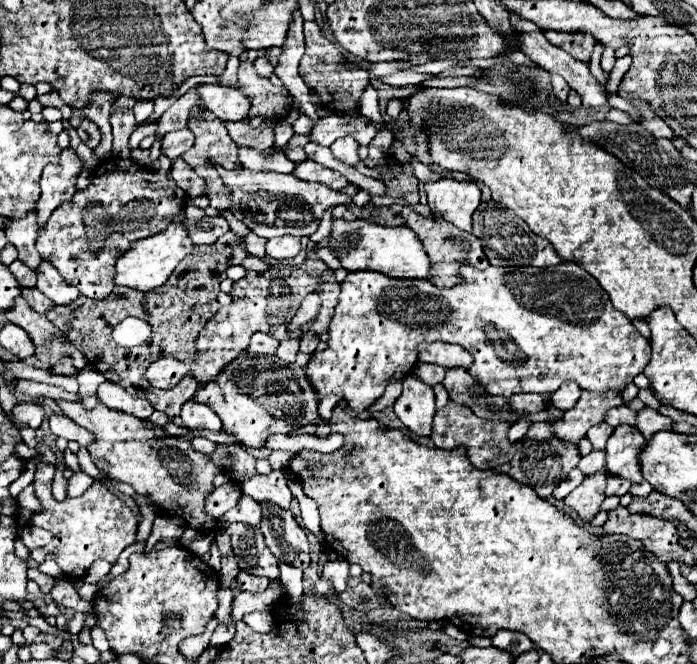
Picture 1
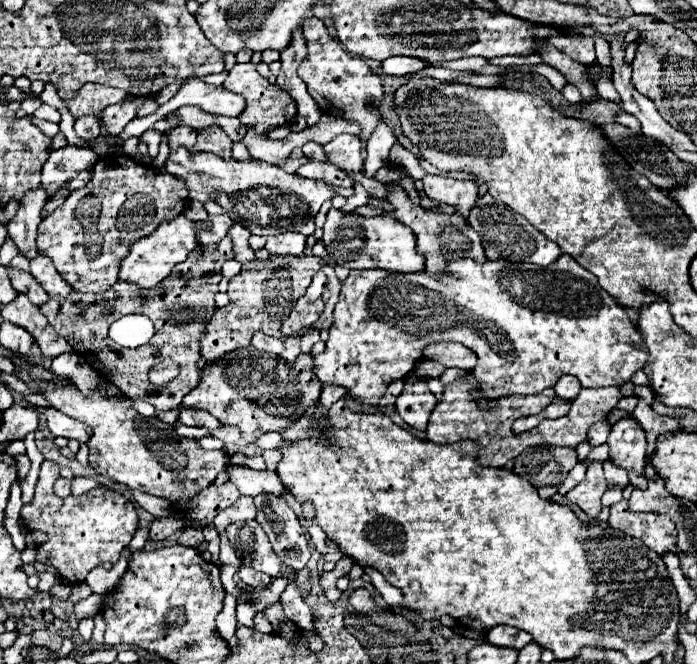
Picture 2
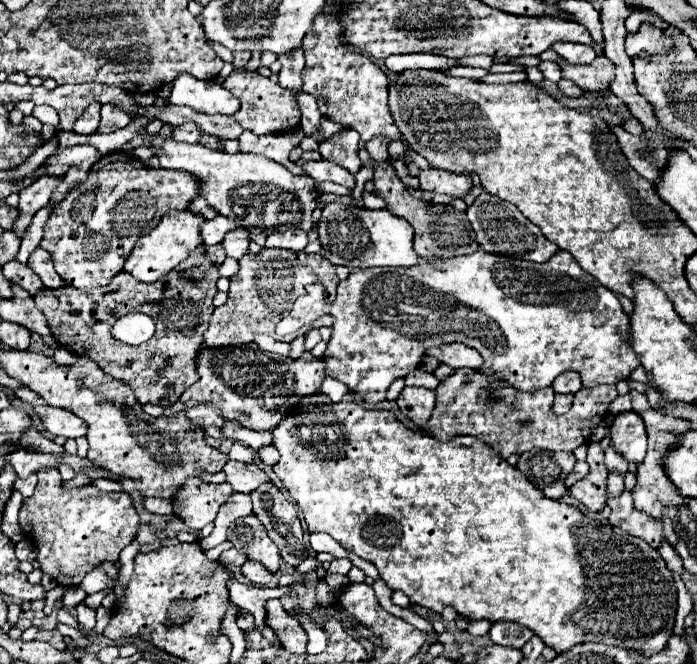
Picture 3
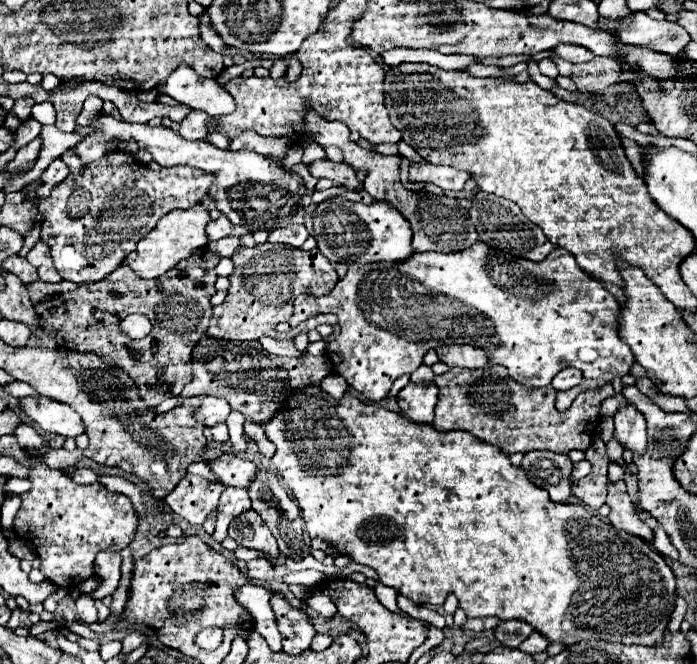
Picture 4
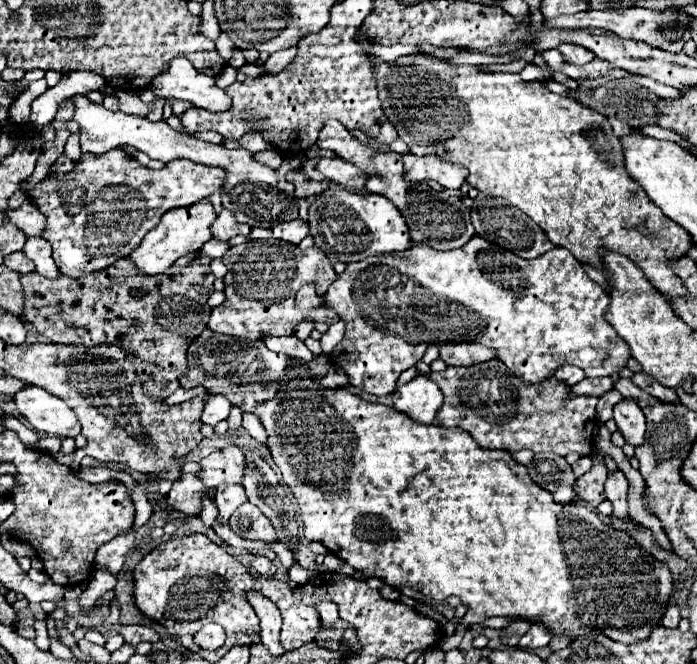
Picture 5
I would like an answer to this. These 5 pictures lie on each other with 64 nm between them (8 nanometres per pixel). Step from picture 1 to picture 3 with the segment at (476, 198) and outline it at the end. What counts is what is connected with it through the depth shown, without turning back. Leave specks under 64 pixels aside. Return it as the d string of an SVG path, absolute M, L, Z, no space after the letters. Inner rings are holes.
M436 168L422 170L418 180L422 184L422 190L448 194L452 198L462 198L462 200L472 190L470 176L462 176L462 174L454 174L454 172L446 172L446 170L436 170Z

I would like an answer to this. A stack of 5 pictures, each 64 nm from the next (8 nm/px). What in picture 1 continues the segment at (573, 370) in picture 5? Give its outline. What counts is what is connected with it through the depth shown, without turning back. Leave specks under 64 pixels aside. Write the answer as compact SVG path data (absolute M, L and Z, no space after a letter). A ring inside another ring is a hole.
M566 382L566 384L562 384L562 386L558 388L556 394L552 394L550 404L552 404L554 408L566 412L566 410L570 410L570 408L576 406L576 400L580 398L580 392L582 392L582 390L578 388L576 382Z

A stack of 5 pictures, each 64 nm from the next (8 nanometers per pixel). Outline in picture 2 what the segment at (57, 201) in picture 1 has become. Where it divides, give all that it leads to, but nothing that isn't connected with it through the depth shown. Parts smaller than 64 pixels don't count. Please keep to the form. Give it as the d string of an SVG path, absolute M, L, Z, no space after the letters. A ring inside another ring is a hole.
M67 145L61 149L52 151L48 162L42 168L42 188L48 194L48 200L56 196L58 190L66 188L66 184L86 168L92 168L96 164L98 156L92 148L76 148Z

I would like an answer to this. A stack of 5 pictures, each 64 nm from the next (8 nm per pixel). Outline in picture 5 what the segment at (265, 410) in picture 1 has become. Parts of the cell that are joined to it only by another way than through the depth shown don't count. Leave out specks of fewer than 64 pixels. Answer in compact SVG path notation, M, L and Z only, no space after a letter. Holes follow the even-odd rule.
M208 328L202 332L200 338L196 338L188 348L188 374L180 380L182 388L194 388L204 386L210 394L222 394L226 396L232 406L242 408L244 412L254 412L256 404L272 400L276 392L280 390L280 384L290 382L294 376L286 376L286 370L298 366L306 372L300 372L296 378L322 378L330 370L330 358L328 356L316 356L310 362L294 360L286 354L274 354L270 352L262 340L246 342L240 338L224 336L210 332Z

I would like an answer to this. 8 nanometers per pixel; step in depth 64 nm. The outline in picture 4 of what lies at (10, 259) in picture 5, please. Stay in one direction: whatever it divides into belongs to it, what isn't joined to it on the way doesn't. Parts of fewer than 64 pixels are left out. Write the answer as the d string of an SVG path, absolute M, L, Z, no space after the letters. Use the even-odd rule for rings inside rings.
M4 260L2 270L18 276L24 284L32 284L38 280L36 268L32 268L32 264L28 260Z

